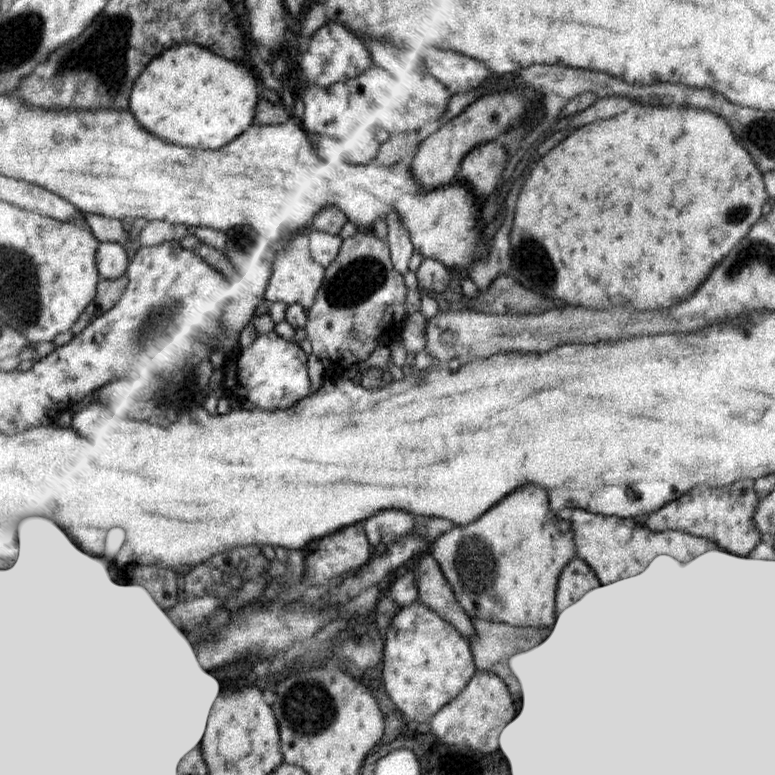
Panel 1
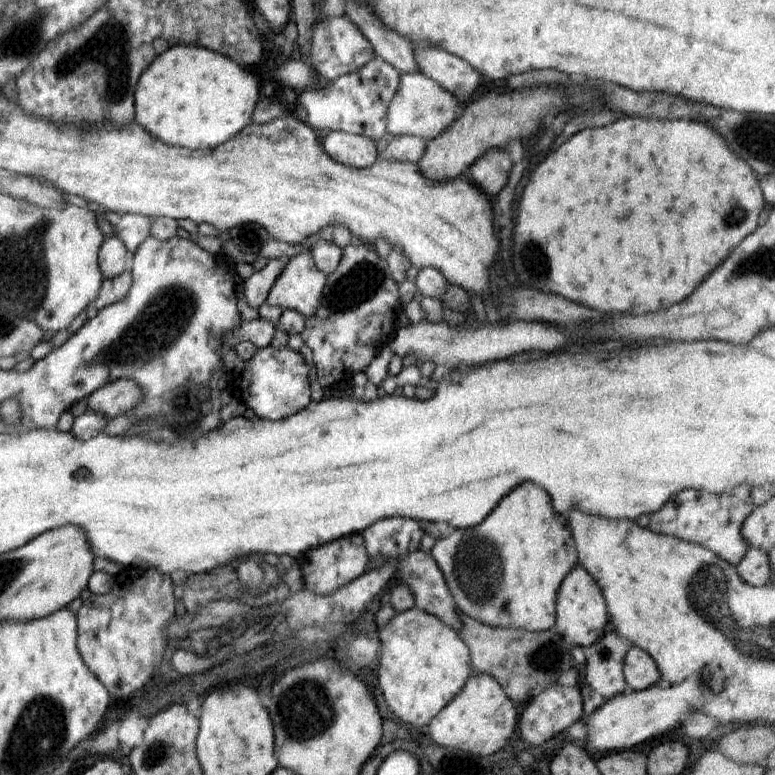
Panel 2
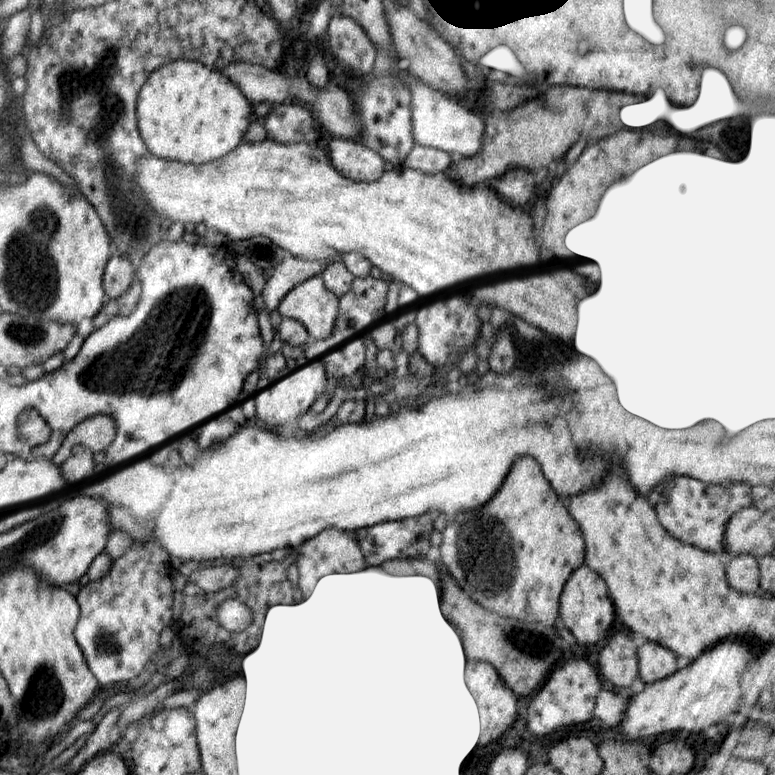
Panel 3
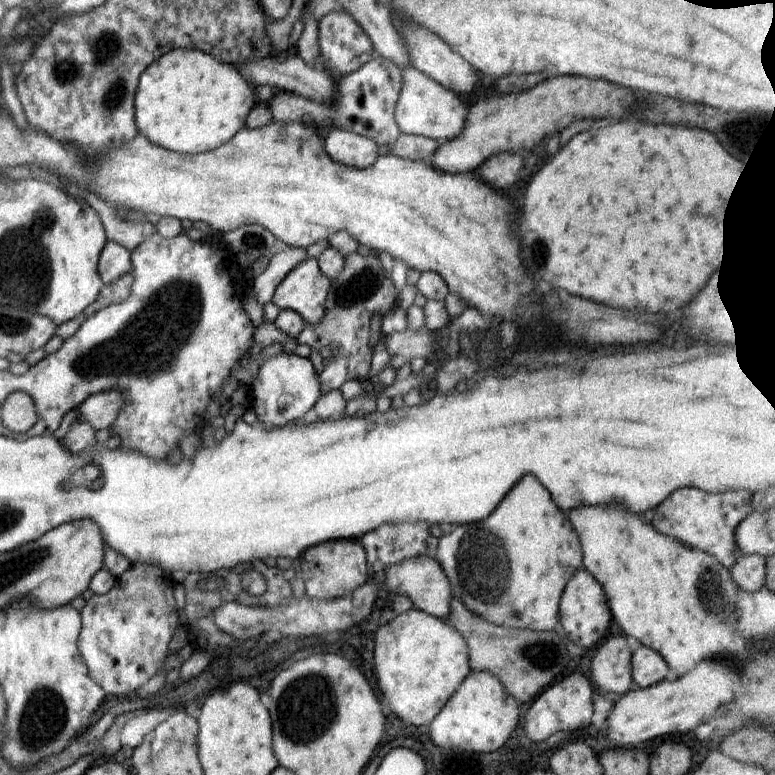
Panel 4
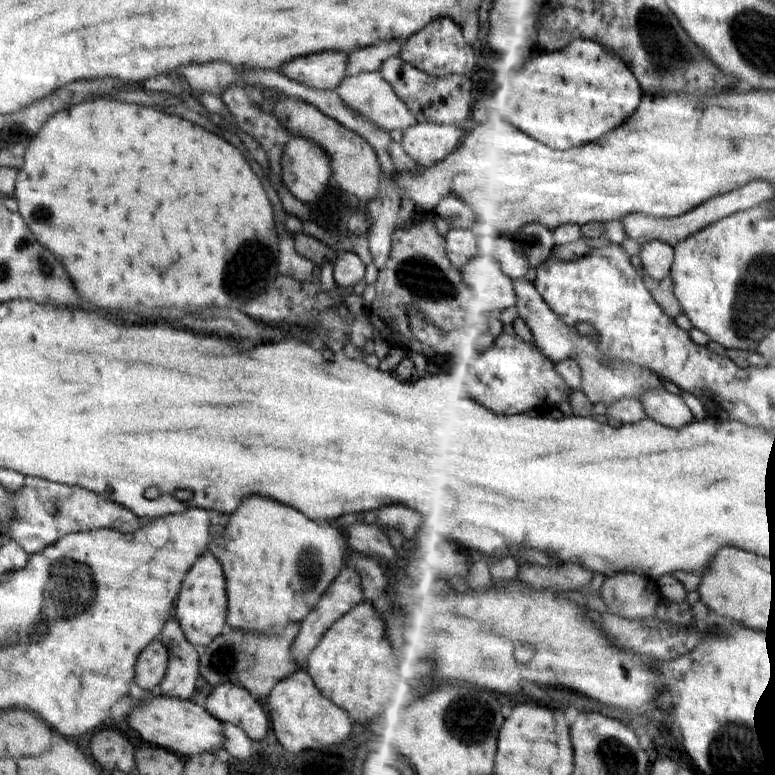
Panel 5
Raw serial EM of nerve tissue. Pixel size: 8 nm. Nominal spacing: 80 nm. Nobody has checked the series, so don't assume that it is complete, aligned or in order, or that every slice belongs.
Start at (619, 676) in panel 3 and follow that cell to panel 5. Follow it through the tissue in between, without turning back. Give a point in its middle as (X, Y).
(182, 672)

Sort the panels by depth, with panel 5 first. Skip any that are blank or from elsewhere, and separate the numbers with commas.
5, 1, 2, 4, 3

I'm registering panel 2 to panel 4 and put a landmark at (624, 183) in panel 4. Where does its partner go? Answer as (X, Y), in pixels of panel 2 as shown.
(624, 183)

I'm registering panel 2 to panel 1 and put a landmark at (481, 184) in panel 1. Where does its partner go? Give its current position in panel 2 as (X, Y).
(478, 188)

